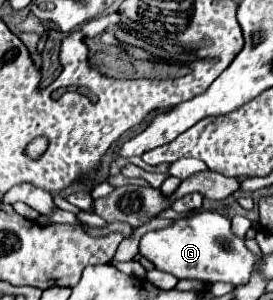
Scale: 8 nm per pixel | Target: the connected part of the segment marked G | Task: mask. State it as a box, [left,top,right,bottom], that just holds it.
[139,211,255,283]

